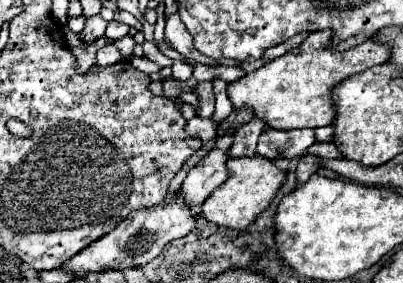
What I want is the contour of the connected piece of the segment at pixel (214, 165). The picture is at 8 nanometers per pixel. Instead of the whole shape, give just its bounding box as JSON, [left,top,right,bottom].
[182,128,236,206]

